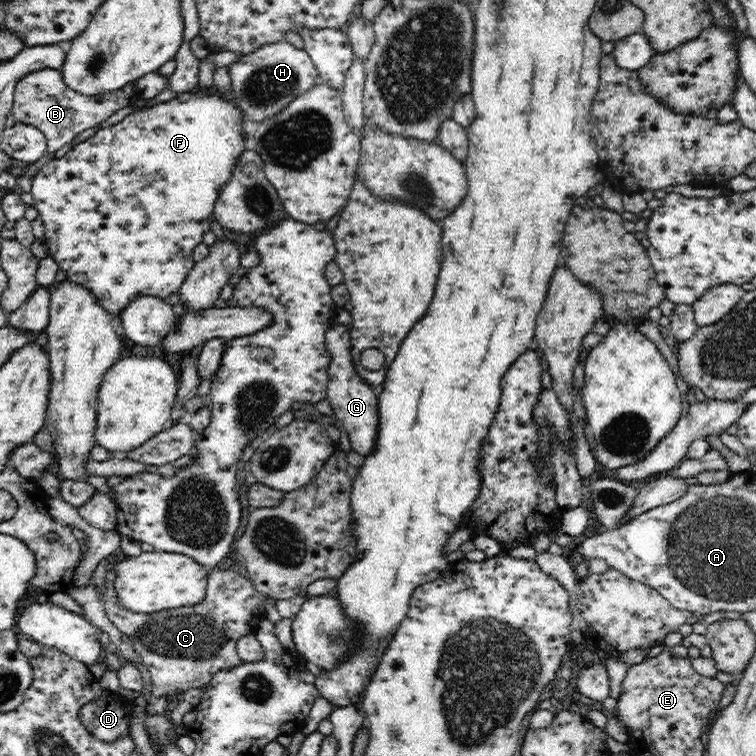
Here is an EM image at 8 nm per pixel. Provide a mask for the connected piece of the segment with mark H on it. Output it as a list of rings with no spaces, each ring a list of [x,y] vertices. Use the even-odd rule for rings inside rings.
[[[286,41],[265,44],[257,51],[240,57],[228,66],[227,72],[231,80],[231,100],[238,113],[242,113],[243,122],[254,124],[282,112],[297,96],[310,90],[319,75],[309,54]]]

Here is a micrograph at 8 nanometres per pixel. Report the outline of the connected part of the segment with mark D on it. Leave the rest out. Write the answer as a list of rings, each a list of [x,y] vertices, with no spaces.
[[[104,692],[101,698],[88,702],[81,709],[78,719],[97,740],[114,744],[129,735],[130,720],[136,708],[137,705],[124,696]]]

